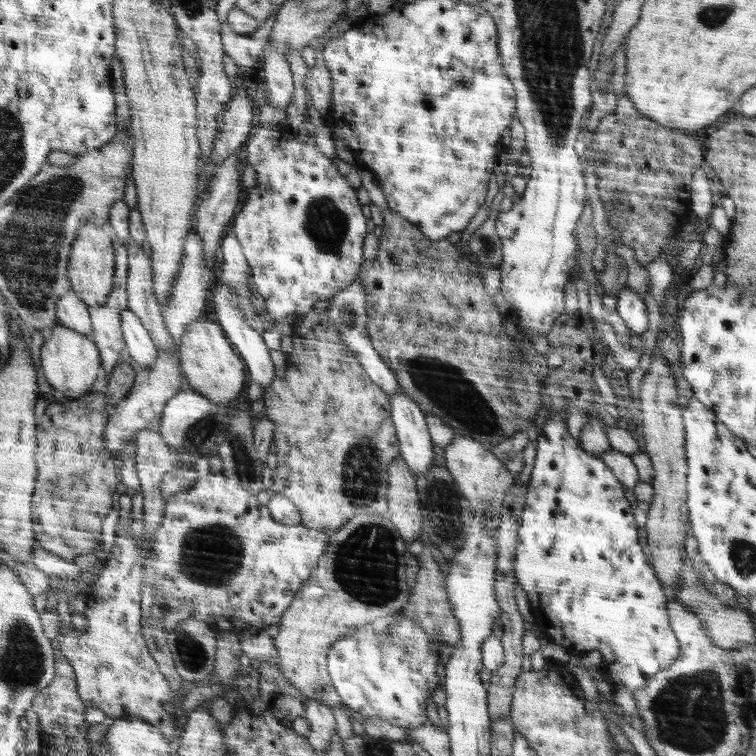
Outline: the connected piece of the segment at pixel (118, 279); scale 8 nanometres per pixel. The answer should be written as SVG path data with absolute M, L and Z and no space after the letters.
M111 224L104 226L104 230L111 237L114 242L115 249L115 275L114 275L114 290L107 296L106 304L98 307L89 307L90 316L92 316L91 325L94 326L94 335L92 334L92 340L96 341L100 349L100 356L102 356L102 367L104 368L104 380L110 378L110 372L115 370L116 360L120 358L120 352L124 348L124 340L122 340L122 333L120 332L120 316L122 312L127 308L127 275L128 275L128 261L127 261L127 247L120 242L120 239L116 236L116 233L111 228Z

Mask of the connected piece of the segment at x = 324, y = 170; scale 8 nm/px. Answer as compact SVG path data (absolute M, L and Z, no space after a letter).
M256 120L253 124L252 133L248 136L247 142L244 144L246 155L245 162L250 164L256 171L256 185L248 191L248 198L244 202L244 207L236 215L233 220L233 230L236 238L241 244L244 256L246 257L247 263L250 266L251 275L256 285L258 294L265 298L265 305L267 308L267 317L272 318L276 322L284 321L288 314L298 313L303 316L307 312L313 310L314 304L319 300L330 299L334 295L338 295L343 288L350 287L352 282L356 279L356 274L360 270L360 264L365 262L362 256L362 244L366 244L364 236L367 236L368 230L366 230L366 218L362 216L362 210L360 210L360 201L358 199L358 192L343 176L342 173L336 168L334 162L330 162L326 156L320 154L320 150L314 146L314 138L308 136L307 140L300 140L298 138L288 138L288 134L284 136L284 132L280 130L272 130L274 126L270 124L262 124Z

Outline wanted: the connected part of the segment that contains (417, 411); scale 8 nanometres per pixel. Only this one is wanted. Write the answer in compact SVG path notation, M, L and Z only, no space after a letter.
M405 393L390 396L391 416L394 418L395 431L399 439L399 455L406 461L406 466L414 476L430 472L434 458L432 442L426 428L426 414Z

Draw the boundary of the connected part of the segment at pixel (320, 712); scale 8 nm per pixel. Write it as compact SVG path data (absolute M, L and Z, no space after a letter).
M307 698L306 720L310 723L310 733L306 737L317 754L324 753L336 732L336 718L328 705Z

